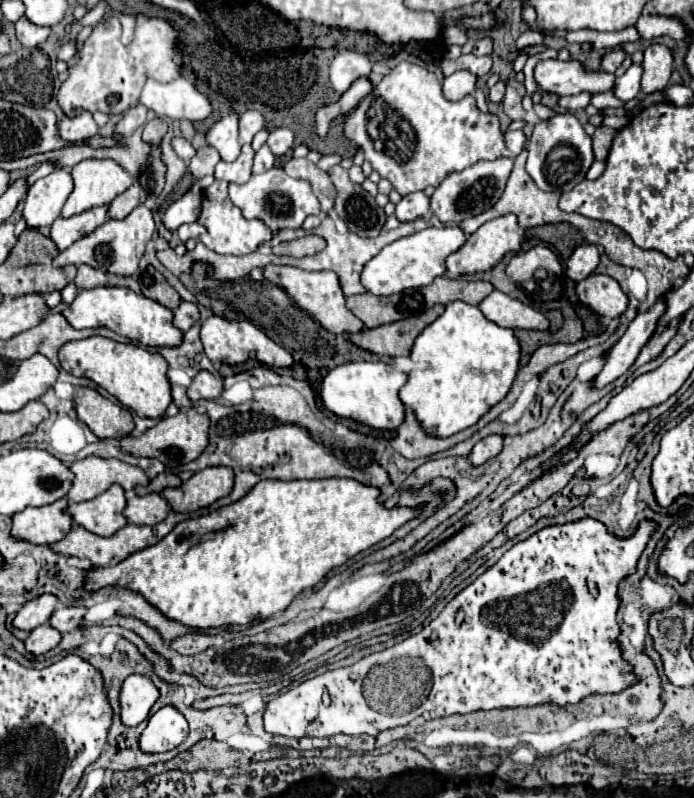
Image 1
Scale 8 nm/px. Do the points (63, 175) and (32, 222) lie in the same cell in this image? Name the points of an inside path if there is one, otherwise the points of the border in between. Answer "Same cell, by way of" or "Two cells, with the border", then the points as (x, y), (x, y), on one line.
Same cell, by way of (52, 199)

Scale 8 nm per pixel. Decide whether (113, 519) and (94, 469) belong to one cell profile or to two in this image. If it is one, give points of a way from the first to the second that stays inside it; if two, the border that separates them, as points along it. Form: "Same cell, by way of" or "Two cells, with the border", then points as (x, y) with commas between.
Two cells, with the border (68, 503), (92, 500), (95, 496), (103, 494), (105, 490), (108, 490), (116, 483), (120, 484), (124, 491), (127, 492)

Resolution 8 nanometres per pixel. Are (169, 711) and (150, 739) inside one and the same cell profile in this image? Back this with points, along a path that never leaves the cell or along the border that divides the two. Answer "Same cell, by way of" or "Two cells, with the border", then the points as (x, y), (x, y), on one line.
Same cell, by way of (166, 727)

